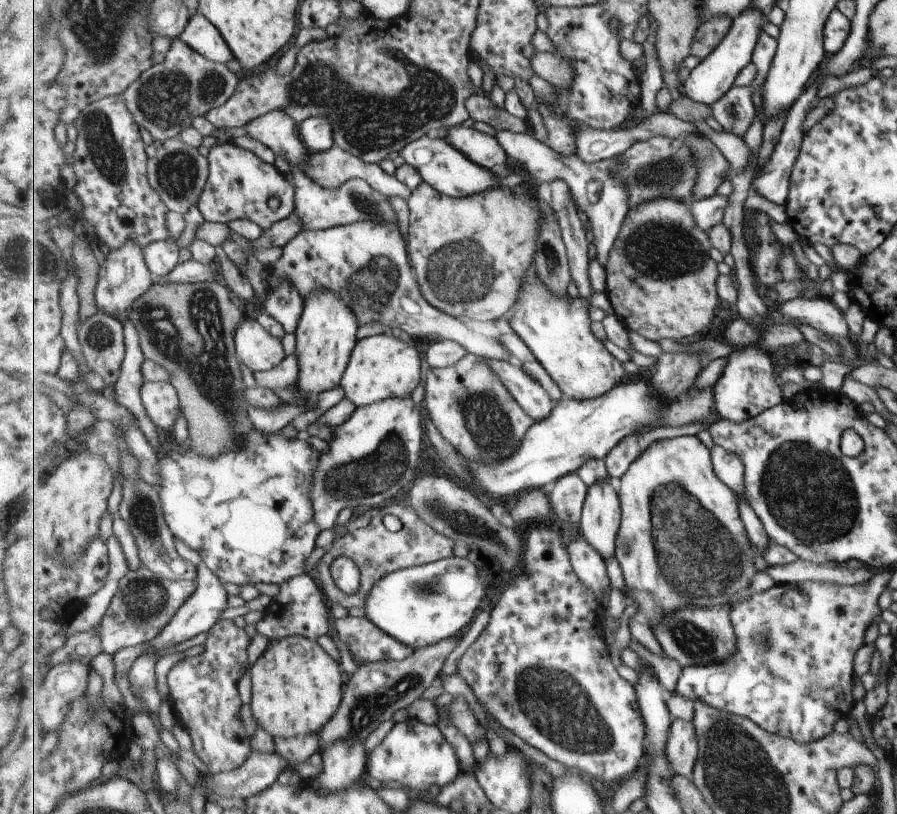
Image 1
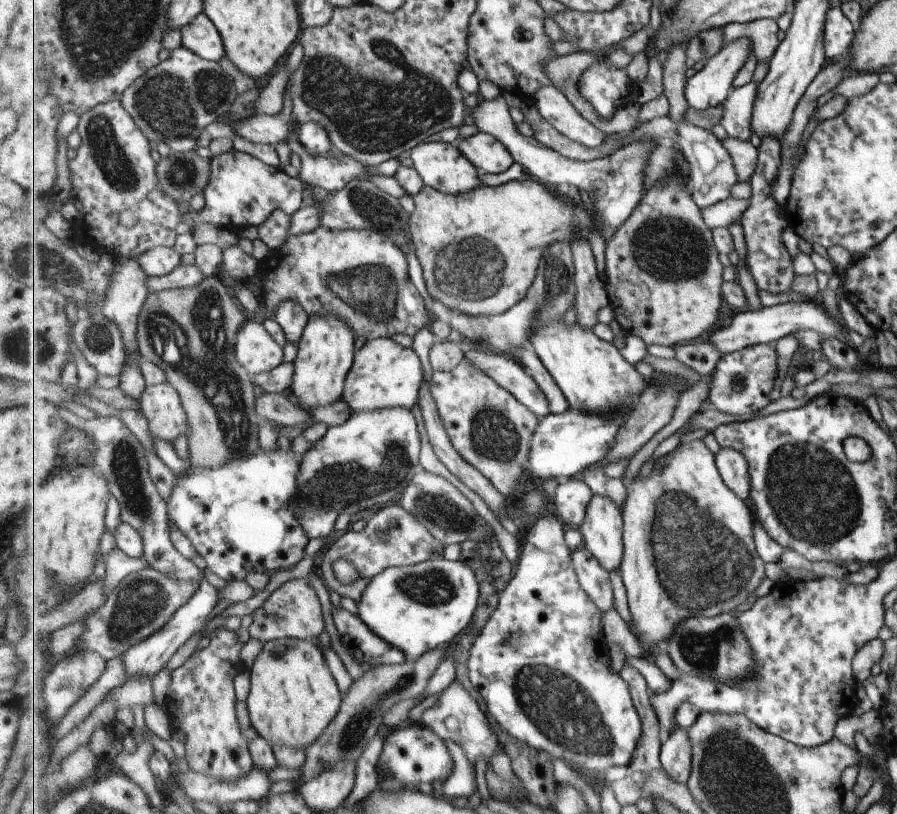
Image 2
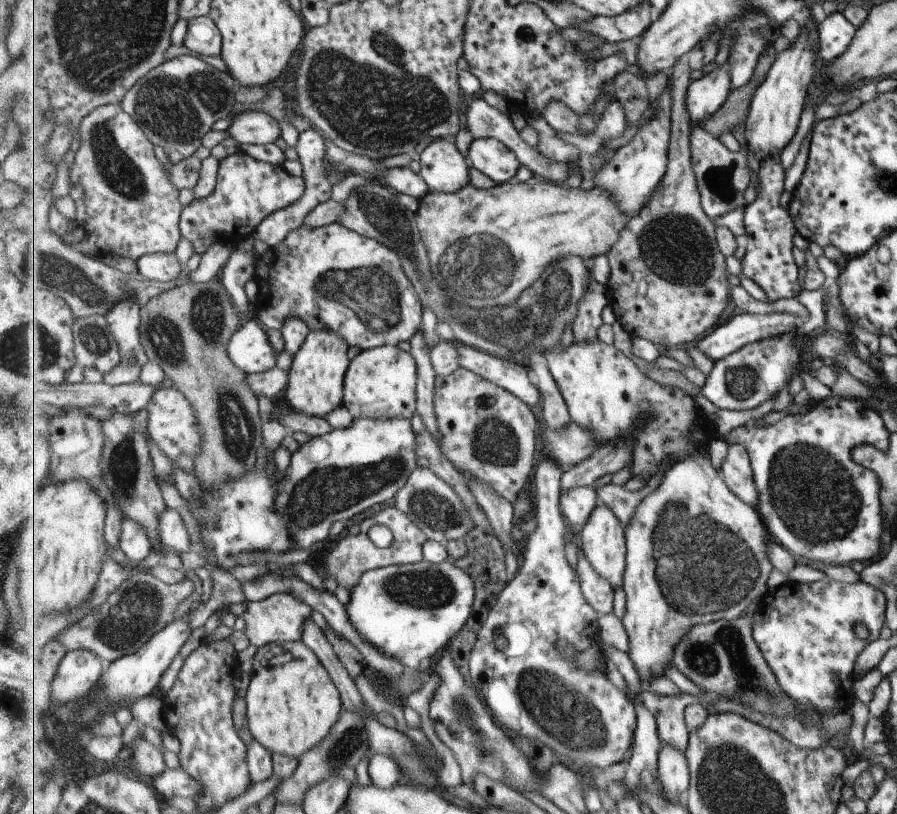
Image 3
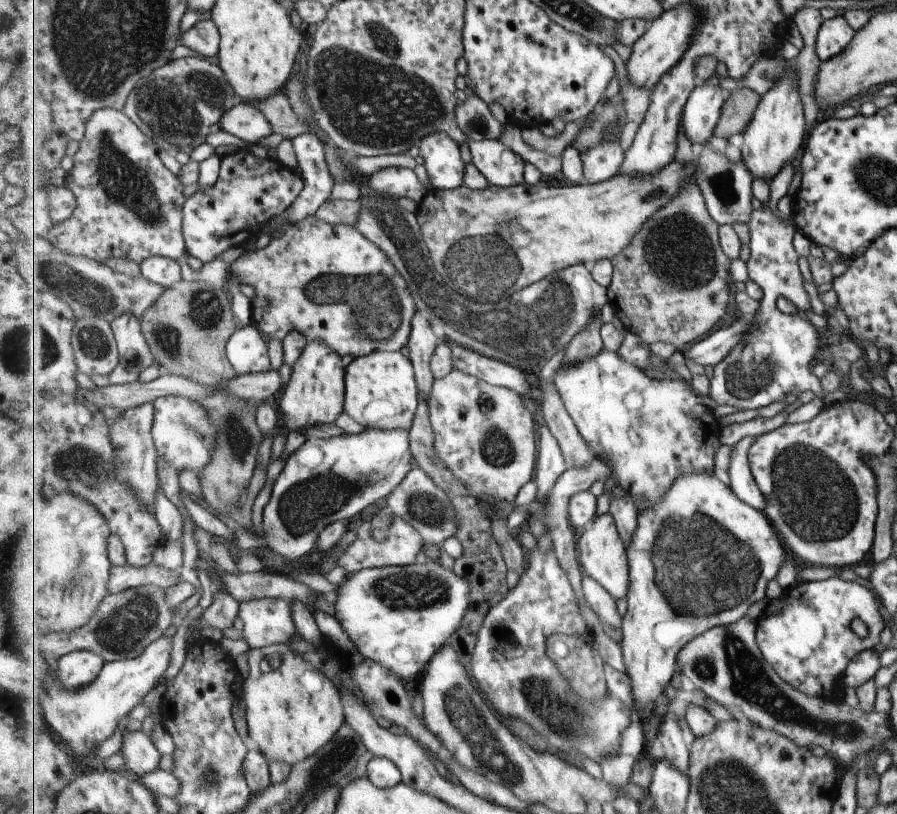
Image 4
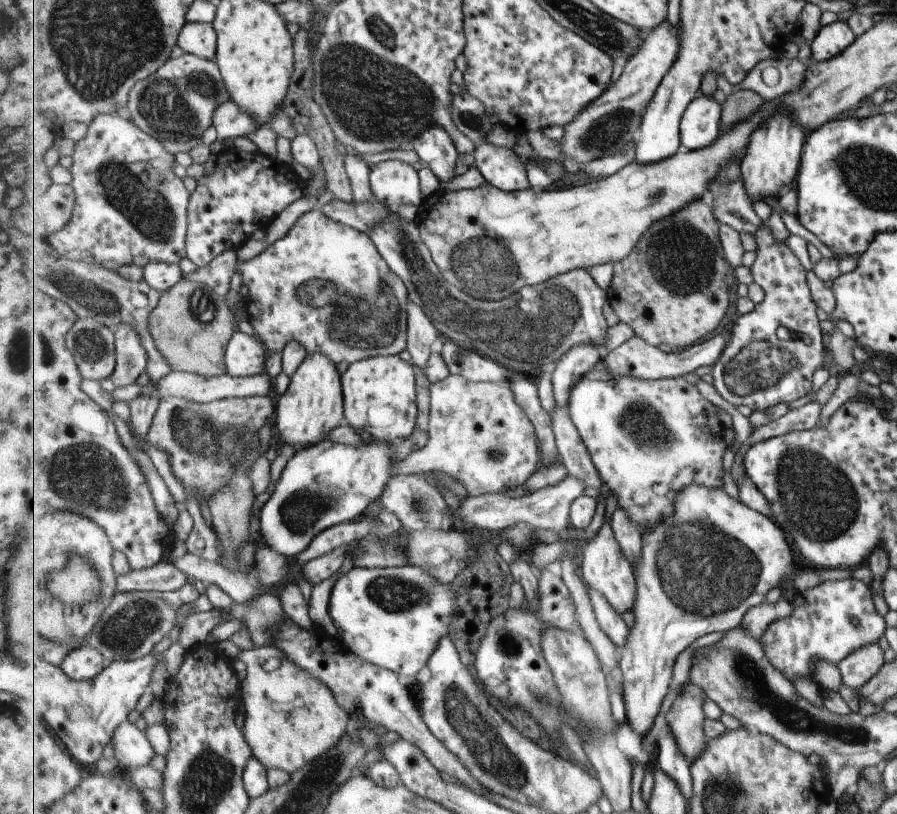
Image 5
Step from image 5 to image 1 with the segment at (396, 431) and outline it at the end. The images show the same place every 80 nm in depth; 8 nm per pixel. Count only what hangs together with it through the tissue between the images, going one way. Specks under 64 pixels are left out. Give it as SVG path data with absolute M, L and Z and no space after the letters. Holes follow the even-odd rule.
M390 333L377 334L357 342L341 382L345 397L357 408L371 406L387 398L407 398L421 382L424 359L413 342L404 342Z

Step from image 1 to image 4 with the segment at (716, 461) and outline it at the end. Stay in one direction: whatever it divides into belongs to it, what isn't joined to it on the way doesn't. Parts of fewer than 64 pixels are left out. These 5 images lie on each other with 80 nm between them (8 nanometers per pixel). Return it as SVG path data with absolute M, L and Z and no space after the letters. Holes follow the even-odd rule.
M747 435L732 447L729 480L731 480L731 488L743 502L765 512L767 501L753 476L749 460L750 448L756 443L757 439L757 435Z

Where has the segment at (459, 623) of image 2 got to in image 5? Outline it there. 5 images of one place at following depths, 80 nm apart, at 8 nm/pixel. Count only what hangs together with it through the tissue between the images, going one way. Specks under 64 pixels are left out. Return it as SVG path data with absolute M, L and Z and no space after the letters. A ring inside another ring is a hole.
M413 565L404 567L359 567L342 574L330 596L330 615L347 646L363 660L396 672L405 681L415 676L437 650L437 642L449 632L455 594L435 577Z

